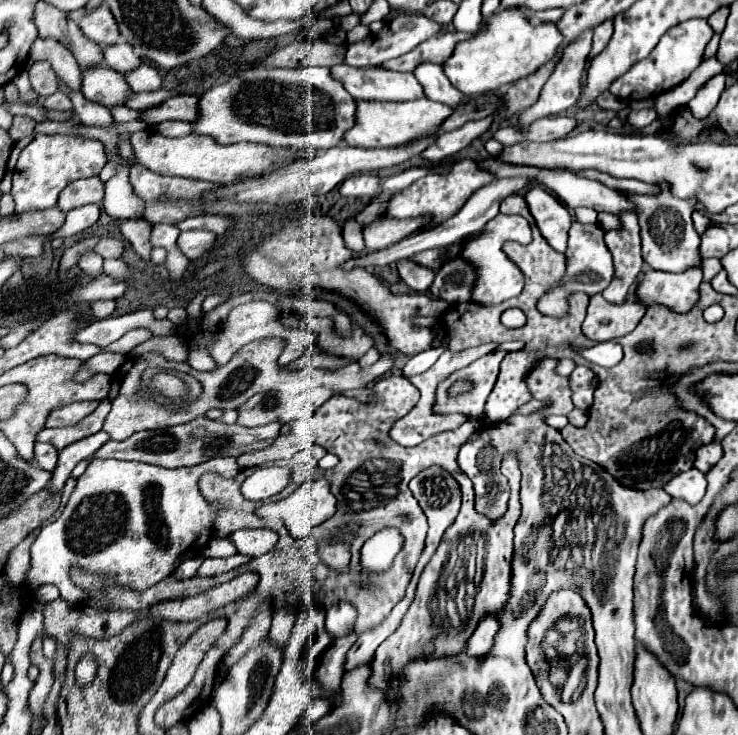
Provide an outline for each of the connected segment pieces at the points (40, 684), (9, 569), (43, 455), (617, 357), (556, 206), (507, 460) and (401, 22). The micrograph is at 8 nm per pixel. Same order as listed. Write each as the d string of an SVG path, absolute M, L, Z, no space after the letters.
M36 637L34 643L32 643L32 649L30 649L30 663L36 665L40 669L40 675L38 679L34 681L34 687L30 691L30 711L34 713L34 717L42 719L42 703L54 683L54 661L52 659L46 659L44 653L42 653L42 637Z
M39 530L33 531L29 536L10 553L8 563L6 563L6 577L10 579L12 585L22 585L26 581L28 575L28 567L30 567L30 547L37 537Z
M36 443L34 445L34 463L44 471L54 471L58 461L58 451L50 443Z
M615 341L596 343L591 348L576 348L571 345L586 361L602 365L602 367L614 367L623 358L623 350Z
M530 187L524 193L528 209L542 233L542 237L560 253L566 251L568 229L572 223L570 211L548 191L540 187Z
M514 451L504 455L501 472L506 476L506 479L508 479L510 489L514 489L514 487L520 489L519 460Z
M410 13L410 15L400 15L396 19L392 19L390 23L386 23L386 27L380 33L370 33L362 43L354 43L348 47L346 53L346 65L352 67L370 67L370 65L378 65L384 63L388 59L400 57L408 51L412 51L416 45L420 45L422 41L426 41L428 37L434 37L436 33L442 31L442 25L432 21L430 17L426 17L424 13Z

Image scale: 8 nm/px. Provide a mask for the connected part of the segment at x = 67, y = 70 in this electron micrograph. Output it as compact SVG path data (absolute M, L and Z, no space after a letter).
M36 37L30 49L30 59L34 61L48 61L54 69L54 73L70 87L70 89L80 89L80 65L72 57L72 53L60 45L60 41L52 41Z

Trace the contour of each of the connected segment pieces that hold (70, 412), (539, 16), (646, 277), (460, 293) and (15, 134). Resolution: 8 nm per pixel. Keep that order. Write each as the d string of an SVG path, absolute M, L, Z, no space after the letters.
M88 401L88 403L70 403L58 409L52 409L52 415L48 415L46 427L66 427L66 425L74 425L80 419L84 419L86 415L90 415L94 409L98 407L98 403Z
M555 8L550 11L540 11L540 13L530 13L530 19L532 21L558 21L562 17L562 13L565 9Z
M648 269L640 275L636 293L648 307L654 303L662 303L672 311L686 313L698 301L700 281L700 269L686 269L684 273L664 273Z
M450 261L440 267L430 291L434 297L448 303L470 301L470 291L474 283L474 269L464 261Z
M16 115L12 121L12 127L8 129L8 135L12 137L12 141L20 141L20 139L32 135L34 127L36 127L34 119L30 119L26 115Z

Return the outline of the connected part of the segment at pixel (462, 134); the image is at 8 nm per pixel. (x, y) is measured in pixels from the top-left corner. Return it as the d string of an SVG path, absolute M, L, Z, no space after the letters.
M486 117L486 119L480 119L480 121L468 121L468 123L464 123L462 127L454 129L454 131L442 133L430 145L430 149L424 151L424 159L432 161L432 163L440 163L442 159L452 157L454 153L468 147L476 137L482 137L490 129L492 121L494 121L494 117Z

